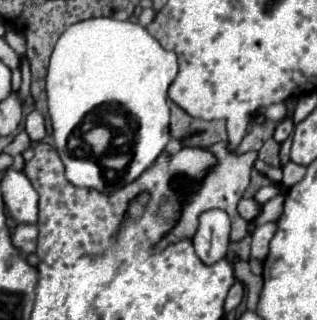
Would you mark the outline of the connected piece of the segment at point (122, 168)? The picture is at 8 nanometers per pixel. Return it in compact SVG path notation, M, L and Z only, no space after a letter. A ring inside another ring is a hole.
M88 18L88 20L82 20L82 22L76 22L72 26L68 26L64 30L64 34L60 36L60 40L56 42L54 46L54 52L52 52L52 58L50 58L50 64L48 64L48 76L46 76L46 94L48 94L48 106L50 106L50 118L52 118L52 128L54 128L54 144L56 144L56 150L66 166L66 178L74 184L74 186L84 186L84 188L94 188L102 194L112 194L116 190L120 190L122 186L134 182L148 166L154 164L154 160L166 150L168 142L170 142L170 132L168 128L172 128L172 112L170 112L170 104L174 104L178 110L180 109L174 102L168 97L168 86L172 84L172 80L176 78L176 72L178 72L178 60L176 60L176 54L174 52L168 52L164 50L158 40L144 28L140 26L138 22L130 22L130 20L116 20L116 18ZM94 126L106 126L108 130L112 130L112 140L108 144L108 148L100 154L100 156L94 156L92 154L92 148L88 142L82 140L82 134L88 132L90 128Z

